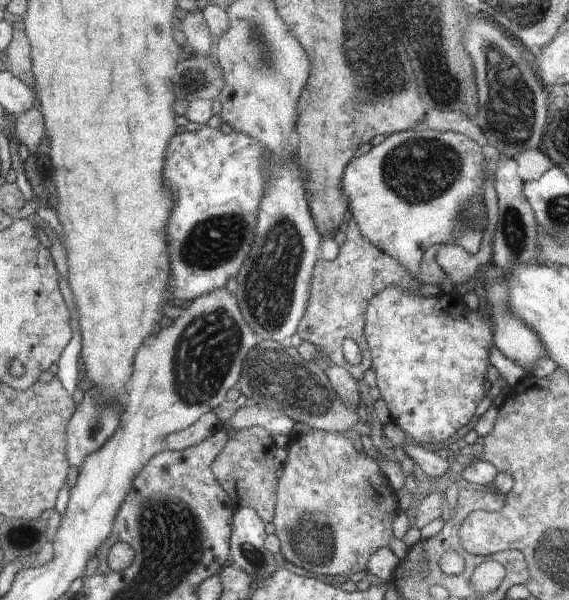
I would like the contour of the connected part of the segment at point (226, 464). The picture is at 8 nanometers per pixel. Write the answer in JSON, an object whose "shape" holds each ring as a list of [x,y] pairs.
{"shape":[[[262,424],[237,430],[235,438],[225,444],[225,449],[212,464],[213,476],[228,492],[233,502],[239,506],[251,506],[264,523],[273,524],[276,519],[277,484],[281,476],[277,476],[277,440],[274,440],[273,426]]]}

